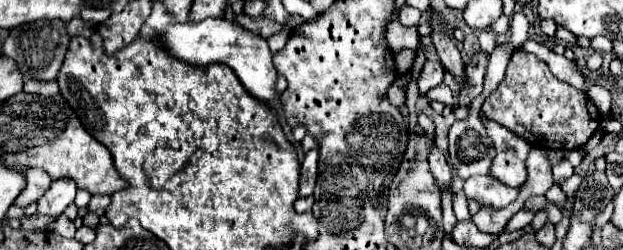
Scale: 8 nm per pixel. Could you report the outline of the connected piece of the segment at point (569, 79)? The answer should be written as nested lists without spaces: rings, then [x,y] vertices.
[[[525,41],[523,45],[521,45],[521,49],[527,51],[527,53],[537,55],[539,59],[543,59],[543,61],[549,65],[551,73],[553,73],[557,79],[561,79],[561,81],[573,85],[575,89],[587,93],[589,85],[583,81],[579,69],[577,69],[569,59],[565,59],[563,55],[555,55],[549,47],[545,47],[545,45],[537,43],[537,41]]]

